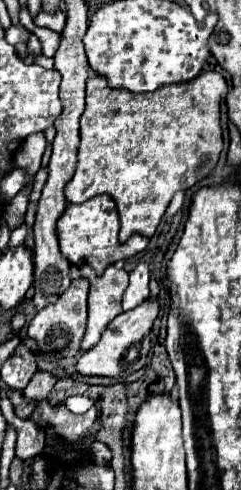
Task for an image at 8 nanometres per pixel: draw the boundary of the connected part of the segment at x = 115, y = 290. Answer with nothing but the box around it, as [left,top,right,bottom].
[79,265,129,351]

